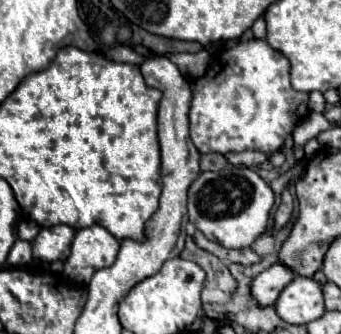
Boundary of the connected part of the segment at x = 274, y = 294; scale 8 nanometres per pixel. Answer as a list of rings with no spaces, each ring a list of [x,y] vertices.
[[[273,264],[265,272],[261,272],[253,282],[251,282],[251,296],[257,302],[257,306],[273,306],[281,294],[281,290],[291,282],[295,274],[283,266],[283,264]]]

